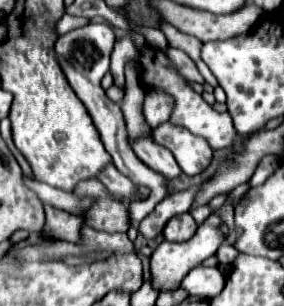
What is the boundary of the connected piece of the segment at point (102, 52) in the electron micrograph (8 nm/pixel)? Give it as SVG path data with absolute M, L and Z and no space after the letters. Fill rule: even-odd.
M88 23L86 27L82 29L76 29L76 31L70 31L62 37L58 37L56 41L56 53L58 53L58 61L64 69L64 75L70 83L70 87L74 89L74 93L78 95L78 99L84 103L84 107L88 109L98 133L100 133L100 139L106 147L106 151L110 153L112 157L112 163L114 167L126 175L132 183L138 183L142 187L148 187L150 189L150 197L146 201L142 201L140 205L132 205L130 207L130 219L132 219L132 225L138 225L140 219L144 219L154 207L156 203L160 203L166 195L170 195L170 181L164 179L164 175L152 171L150 167L146 167L138 157L136 153L132 151L132 145L128 141L128 131L126 131L126 121L124 121L124 115L122 115L122 109L118 103L110 101L106 97L106 91L102 89L100 81L102 77L108 73L110 69L110 55L112 55L112 49L114 49L114 31L108 23Z

